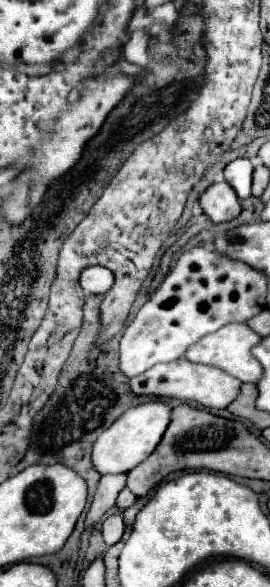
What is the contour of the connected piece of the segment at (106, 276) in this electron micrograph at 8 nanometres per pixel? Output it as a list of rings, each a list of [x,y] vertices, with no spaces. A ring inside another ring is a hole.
[[[87,267],[83,273],[81,273],[81,279],[79,279],[81,287],[85,293],[93,293],[93,295],[105,295],[113,283],[115,283],[115,277],[109,269],[105,267]]]

